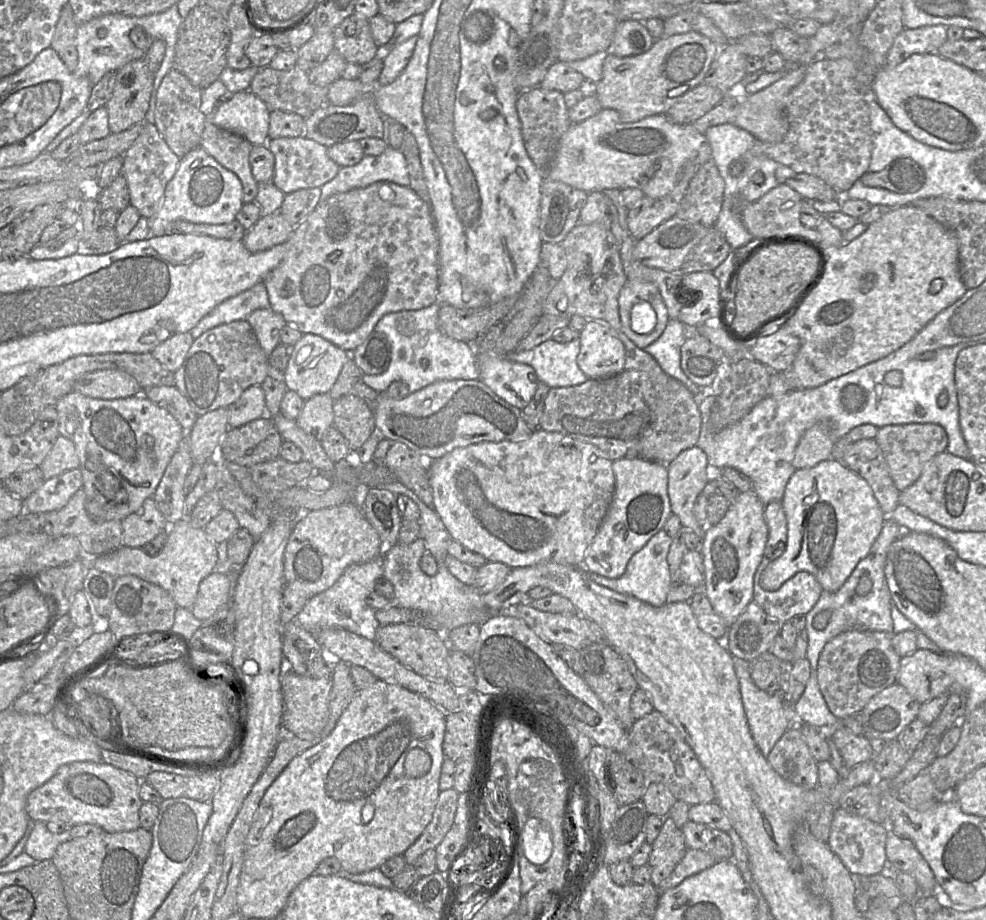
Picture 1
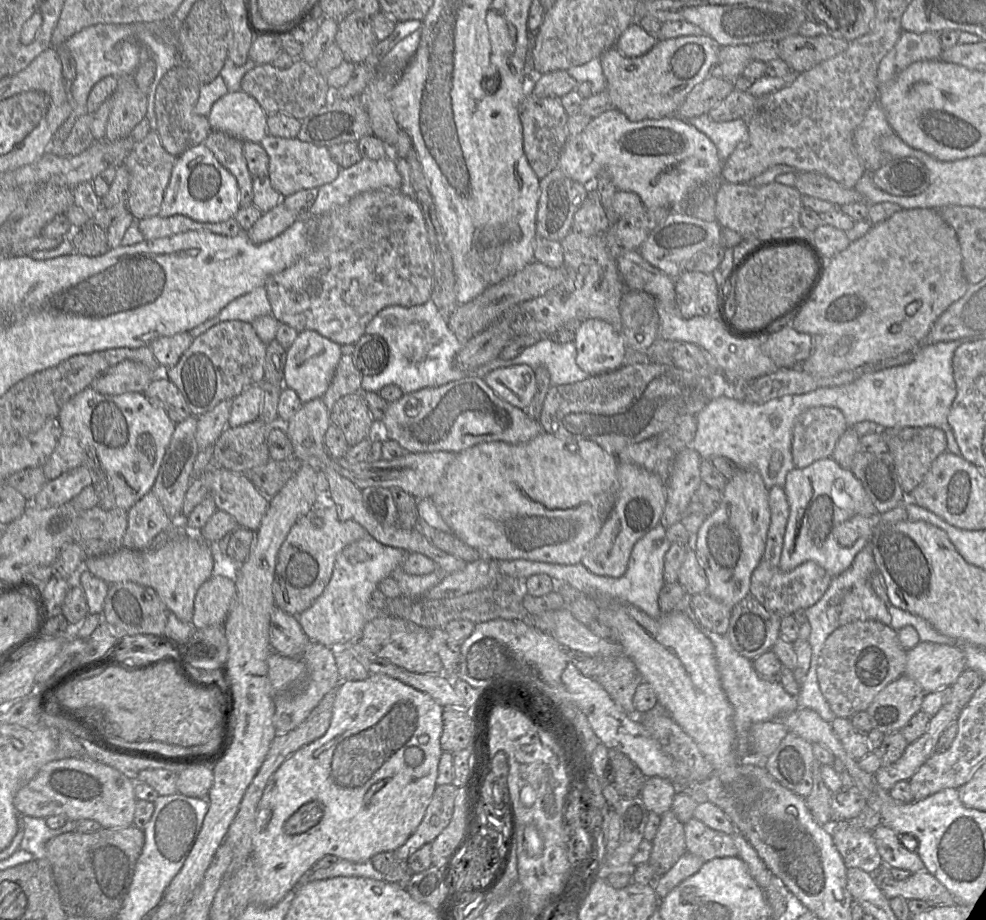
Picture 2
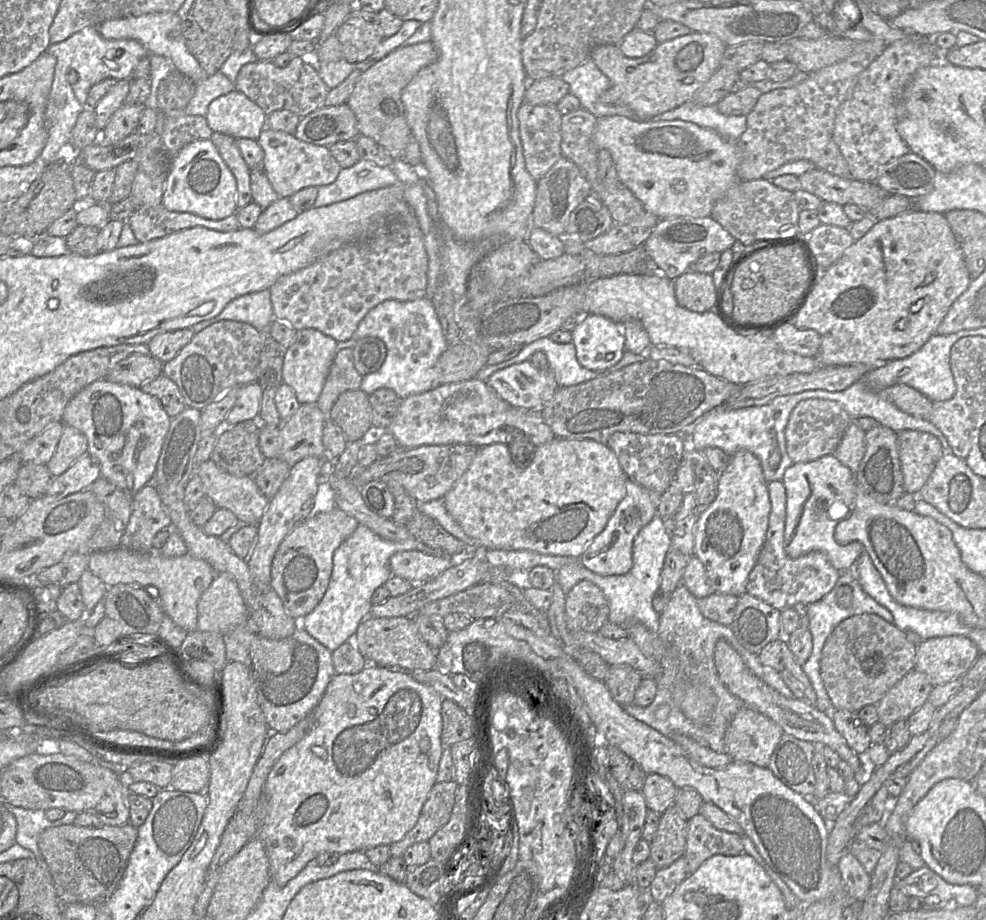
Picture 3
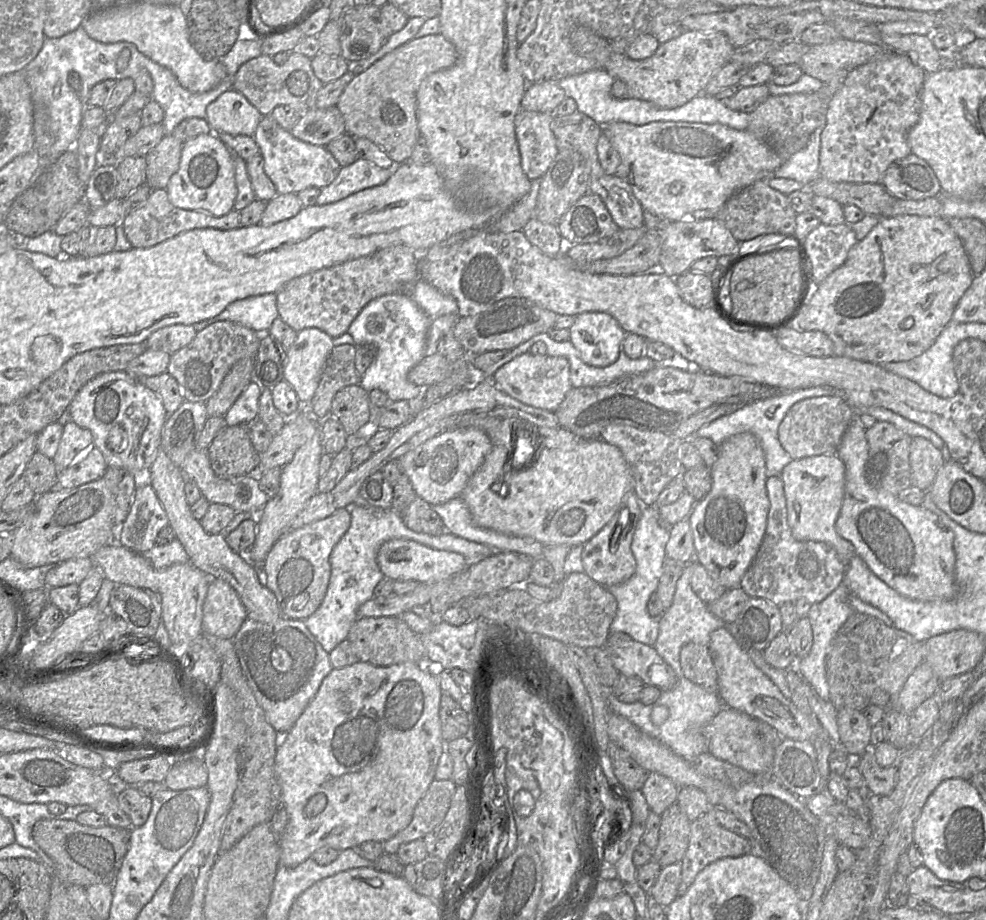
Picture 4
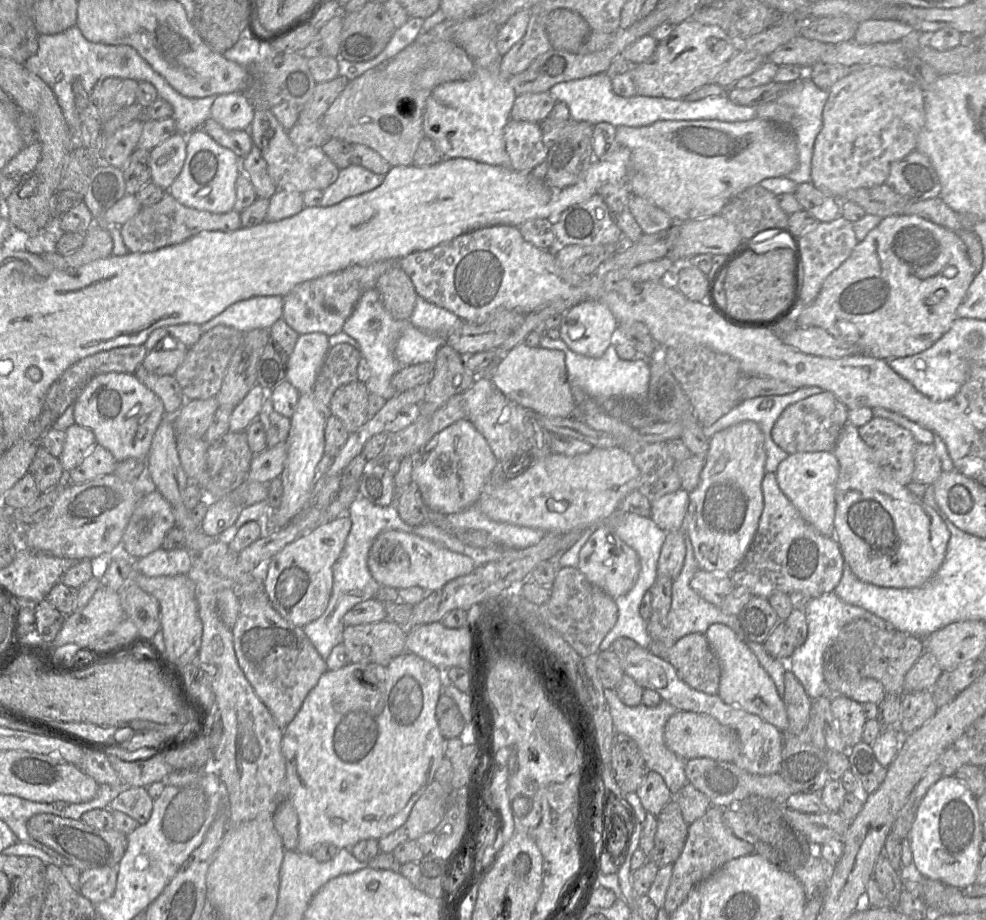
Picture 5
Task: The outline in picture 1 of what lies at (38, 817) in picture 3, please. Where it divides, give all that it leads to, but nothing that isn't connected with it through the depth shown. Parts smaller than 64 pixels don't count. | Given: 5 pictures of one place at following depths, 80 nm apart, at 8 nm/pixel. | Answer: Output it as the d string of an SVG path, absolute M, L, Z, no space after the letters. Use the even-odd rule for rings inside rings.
M33 821L33 829L25 844L24 852L36 862L51 860L57 847L71 839L70 828L60 834L54 834L48 830L45 822Z

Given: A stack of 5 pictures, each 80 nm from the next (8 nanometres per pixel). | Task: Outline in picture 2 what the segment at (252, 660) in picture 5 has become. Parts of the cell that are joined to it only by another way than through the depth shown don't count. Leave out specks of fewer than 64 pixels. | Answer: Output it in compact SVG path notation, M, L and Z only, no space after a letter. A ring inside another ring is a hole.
M310 641L304 652L295 658L272 652L267 660L270 696L275 712L273 723L278 733L287 733L300 725L323 697L341 682L333 649Z

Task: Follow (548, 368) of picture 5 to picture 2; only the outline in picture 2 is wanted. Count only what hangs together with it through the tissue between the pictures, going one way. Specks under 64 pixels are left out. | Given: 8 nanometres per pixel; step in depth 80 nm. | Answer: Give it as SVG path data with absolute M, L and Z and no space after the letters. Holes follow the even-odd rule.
M527 364L497 368L484 378L487 385L503 400L525 409L536 392L536 376Z

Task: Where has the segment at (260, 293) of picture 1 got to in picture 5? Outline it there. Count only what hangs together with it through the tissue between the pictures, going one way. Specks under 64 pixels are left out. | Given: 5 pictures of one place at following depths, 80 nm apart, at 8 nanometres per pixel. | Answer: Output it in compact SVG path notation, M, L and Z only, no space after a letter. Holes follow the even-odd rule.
M256 296L233 303L222 313L200 325L202 334L215 326L225 325L242 332L269 329L283 318L284 297Z

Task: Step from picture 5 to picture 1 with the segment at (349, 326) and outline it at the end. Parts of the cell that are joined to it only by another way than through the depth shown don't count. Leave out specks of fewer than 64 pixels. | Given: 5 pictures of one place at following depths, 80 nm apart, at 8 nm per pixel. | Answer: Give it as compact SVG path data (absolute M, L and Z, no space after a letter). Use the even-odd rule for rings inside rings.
M435 302L430 306L419 310L405 310L387 313L378 321L374 331L382 332L387 336L391 344L392 355L390 364L383 373L378 375L363 374L362 380L367 386L382 393L386 391L392 382L403 381L408 385L411 392L415 392L436 381L480 379L477 352L475 351L474 345L466 341L450 338L440 329L438 315L442 304L443 303ZM423 360L428 360L430 362L429 367L423 367Z

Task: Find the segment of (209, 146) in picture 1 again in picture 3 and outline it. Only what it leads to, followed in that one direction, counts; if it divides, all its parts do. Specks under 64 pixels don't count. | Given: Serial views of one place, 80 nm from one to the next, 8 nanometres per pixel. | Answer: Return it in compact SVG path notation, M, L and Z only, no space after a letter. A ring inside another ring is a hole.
M212 133L210 140L218 149L222 159L237 181L236 201L238 209L252 202L250 168L243 159L237 139L221 133Z

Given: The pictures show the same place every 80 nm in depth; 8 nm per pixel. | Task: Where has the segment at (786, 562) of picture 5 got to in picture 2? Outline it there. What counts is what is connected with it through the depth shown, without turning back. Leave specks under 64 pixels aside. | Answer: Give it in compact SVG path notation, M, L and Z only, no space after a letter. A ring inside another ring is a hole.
M780 486L770 488L768 495L770 526L764 554L751 575L750 595L770 612L784 617L793 615L798 609L806 610L816 604L828 589L833 577L823 567L813 561L804 562L789 572L780 569L780 558L789 518L789 504L784 488Z

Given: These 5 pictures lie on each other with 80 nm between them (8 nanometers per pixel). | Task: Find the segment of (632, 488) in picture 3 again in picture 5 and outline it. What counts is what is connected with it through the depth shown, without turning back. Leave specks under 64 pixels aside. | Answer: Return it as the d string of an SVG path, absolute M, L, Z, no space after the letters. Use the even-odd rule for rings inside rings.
M605 524L598 526L581 548L577 569L590 583L615 599L626 594L636 583L640 572L640 559L636 551L616 534L615 526Z

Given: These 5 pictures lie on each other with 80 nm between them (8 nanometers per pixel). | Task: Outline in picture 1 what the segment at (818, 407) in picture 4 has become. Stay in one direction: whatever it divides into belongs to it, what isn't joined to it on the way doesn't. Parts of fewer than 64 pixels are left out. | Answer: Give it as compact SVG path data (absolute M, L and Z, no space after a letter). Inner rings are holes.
M820 421L802 435L792 461L796 469L811 468L821 461L831 459L836 441L832 434L832 423Z

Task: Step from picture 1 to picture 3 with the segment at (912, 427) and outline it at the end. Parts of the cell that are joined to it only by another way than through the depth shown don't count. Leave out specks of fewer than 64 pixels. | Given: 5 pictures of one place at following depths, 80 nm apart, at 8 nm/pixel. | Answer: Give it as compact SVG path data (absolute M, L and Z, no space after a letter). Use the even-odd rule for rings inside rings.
M903 430L897 434L905 493L917 495L944 450L939 439L932 434L915 430Z

